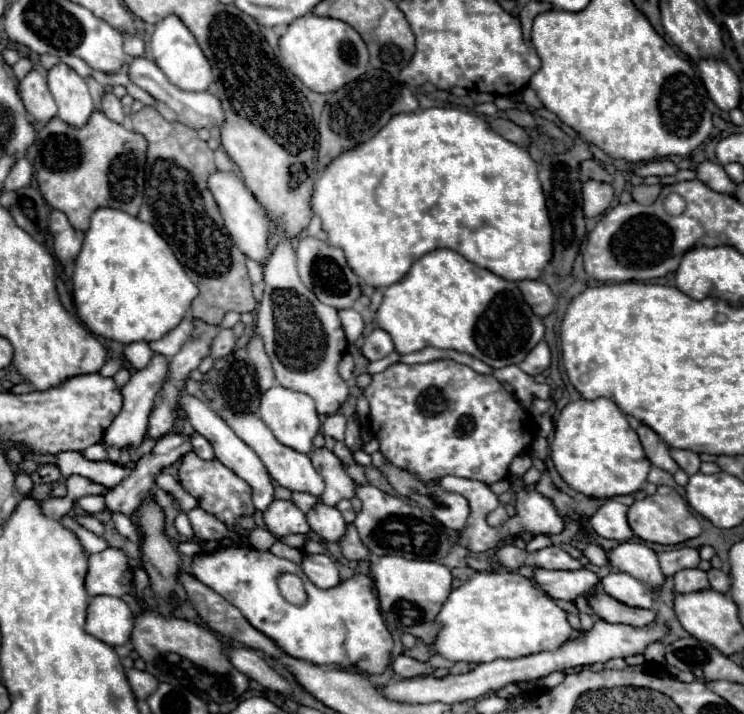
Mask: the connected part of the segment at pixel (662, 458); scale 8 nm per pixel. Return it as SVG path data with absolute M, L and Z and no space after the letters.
M639 426L637 428L637 434L639 434L639 440L643 444L643 450L647 454L647 458L651 460L653 466L669 472L669 474L675 474L679 470L677 462L671 458L669 454L669 446L649 428L649 426Z

